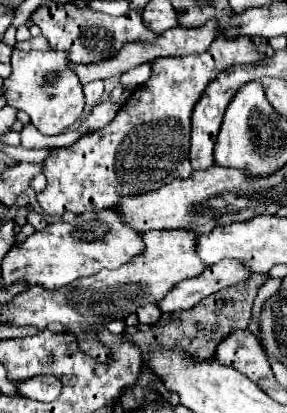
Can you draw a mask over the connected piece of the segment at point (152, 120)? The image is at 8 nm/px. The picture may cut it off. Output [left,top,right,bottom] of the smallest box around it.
[37,38,261,214]

